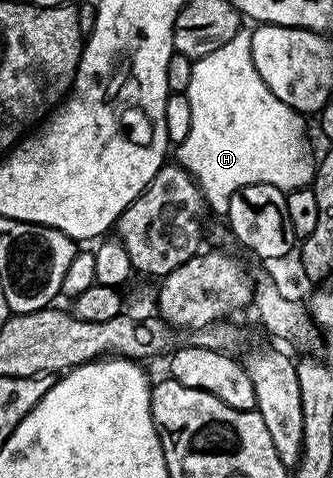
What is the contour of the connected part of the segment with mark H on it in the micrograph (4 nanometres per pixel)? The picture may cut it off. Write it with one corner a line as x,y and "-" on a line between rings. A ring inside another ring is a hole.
240,27
229,43
217,47
217,51
209,51
209,55
194,62
193,79
189,79
186,96
192,111
192,122
184,141
177,145
177,161
198,183
212,214
226,215
229,199
241,187
249,187
249,183
269,183
278,189
290,191
306,189
314,182
317,161
311,158
311,149
307,146
304,114
281,103
281,99
277,99
277,95
265,87
265,79
257,75
257,67
253,67
250,28

